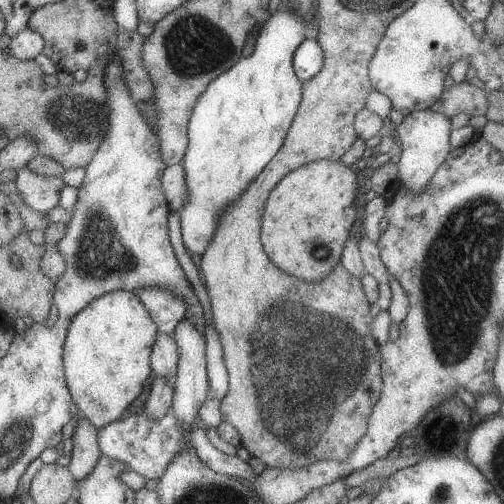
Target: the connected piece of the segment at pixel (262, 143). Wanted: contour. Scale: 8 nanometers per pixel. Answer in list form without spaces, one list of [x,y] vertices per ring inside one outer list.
[[[283,2],[280,8],[277,8],[273,15],[260,27],[258,32],[253,36],[250,47],[244,53],[242,58],[232,64],[228,70],[225,70],[221,75],[212,79],[204,88],[204,90],[197,96],[195,105],[192,107],[189,119],[187,122],[187,137],[188,144],[182,159],[179,164],[180,171],[184,174],[184,182],[186,187],[186,202],[182,210],[178,213],[180,217],[181,239],[183,241],[184,249],[188,253],[201,255],[208,246],[212,235],[215,233],[216,224],[218,223],[218,214],[230,205],[234,199],[247,187],[247,184],[265,167],[265,164],[273,158],[277,150],[282,146],[287,130],[295,117],[298,105],[302,98],[302,82],[297,79],[292,68],[292,57],[299,44],[306,39],[307,28],[304,25],[304,20],[291,9],[288,9]]]

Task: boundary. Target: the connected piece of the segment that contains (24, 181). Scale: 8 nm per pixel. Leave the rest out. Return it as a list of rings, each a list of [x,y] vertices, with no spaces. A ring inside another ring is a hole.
[[[17,170],[16,173],[14,182],[18,194],[31,210],[47,214],[58,206],[60,191],[65,186],[60,177],[35,175],[27,170]]]

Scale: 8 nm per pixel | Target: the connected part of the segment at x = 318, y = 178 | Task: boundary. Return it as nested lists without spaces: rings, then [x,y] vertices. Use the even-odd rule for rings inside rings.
[[[322,159],[303,164],[289,172],[268,193],[260,225],[260,244],[267,259],[289,276],[307,283],[319,282],[339,263],[350,228],[355,219],[355,199],[361,193],[362,184],[357,182],[360,170],[344,166],[340,161]]]

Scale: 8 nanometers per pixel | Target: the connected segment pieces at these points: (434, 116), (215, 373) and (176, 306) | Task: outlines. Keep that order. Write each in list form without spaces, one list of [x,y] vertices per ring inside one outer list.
[[[432,109],[421,111],[412,111],[405,117],[401,118],[399,126],[393,127],[395,130],[395,139],[401,145],[401,156],[395,164],[398,166],[397,177],[395,182],[396,189],[399,185],[406,187],[413,193],[420,193],[424,185],[435,173],[443,160],[449,157],[451,150],[449,145],[450,120],[443,114]]]
[[[205,325],[204,329],[204,358],[208,387],[211,388],[215,399],[221,401],[228,392],[228,377],[222,360],[222,349],[219,336],[214,325]]]
[[[154,287],[133,291],[147,310],[158,333],[172,338],[176,325],[184,318],[185,304],[167,290]]]

